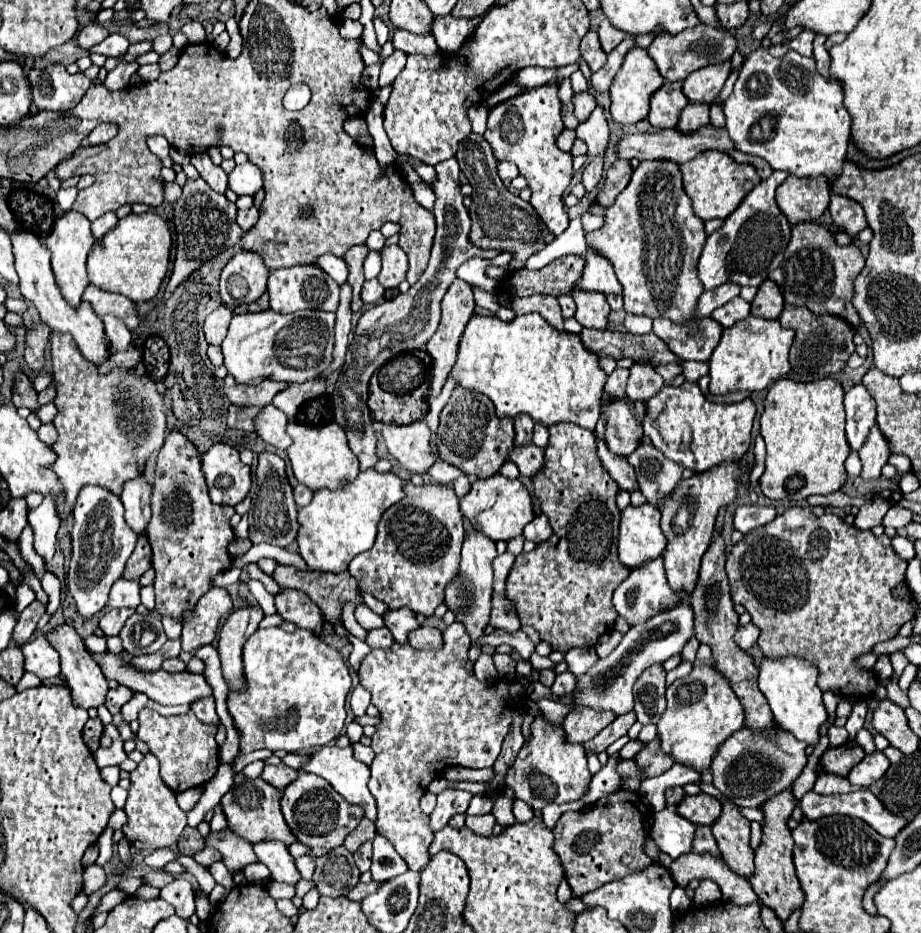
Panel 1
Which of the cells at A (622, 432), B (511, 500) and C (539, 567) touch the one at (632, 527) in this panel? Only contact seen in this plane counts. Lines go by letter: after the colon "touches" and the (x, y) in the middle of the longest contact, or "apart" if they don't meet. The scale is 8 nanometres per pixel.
A: apart
B: apart
C: touches (616, 545)

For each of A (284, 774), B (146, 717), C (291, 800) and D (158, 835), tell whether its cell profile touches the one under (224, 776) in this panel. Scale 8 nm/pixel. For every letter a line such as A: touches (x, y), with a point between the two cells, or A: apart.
A: apart
B: touches (212, 776)
C: apart
D: touches (186, 821)

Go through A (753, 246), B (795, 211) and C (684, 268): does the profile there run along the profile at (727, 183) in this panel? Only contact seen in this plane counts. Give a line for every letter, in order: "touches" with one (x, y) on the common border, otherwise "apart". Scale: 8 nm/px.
A: touches (743, 197)
B: apart
C: touches (688, 196)

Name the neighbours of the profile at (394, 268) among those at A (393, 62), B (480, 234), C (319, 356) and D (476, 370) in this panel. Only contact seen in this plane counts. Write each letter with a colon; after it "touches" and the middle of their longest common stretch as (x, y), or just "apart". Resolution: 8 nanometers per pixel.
A: apart
B: apart
C: apart
D: apart

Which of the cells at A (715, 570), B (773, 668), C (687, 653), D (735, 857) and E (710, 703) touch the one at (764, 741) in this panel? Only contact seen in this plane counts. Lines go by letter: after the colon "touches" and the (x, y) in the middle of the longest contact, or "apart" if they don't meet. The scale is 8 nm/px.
A: touches (754, 728)
B: touches (791, 733)
C: apart
D: touches (733, 803)
E: touches (722, 743)

